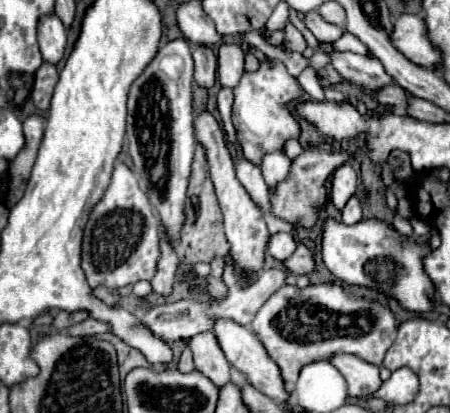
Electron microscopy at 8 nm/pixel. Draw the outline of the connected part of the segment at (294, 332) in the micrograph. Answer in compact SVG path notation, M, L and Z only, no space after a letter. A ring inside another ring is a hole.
M317 284L307 288L309 294L301 296L301 290L295 286L281 286L257 312L251 328L257 332L265 344L269 356L281 368L287 390L295 388L297 374L301 366L327 358L339 352L355 354L371 364L381 366L385 352L393 344L393 324L395 318L389 308L351 298L341 286L335 284ZM377 336L379 336L379 360L377 360Z

